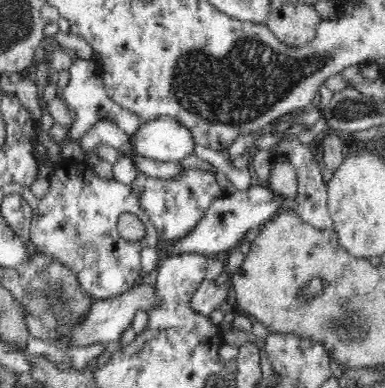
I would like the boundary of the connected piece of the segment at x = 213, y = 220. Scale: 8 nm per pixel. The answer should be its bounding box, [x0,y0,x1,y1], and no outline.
[166,185,286,256]

